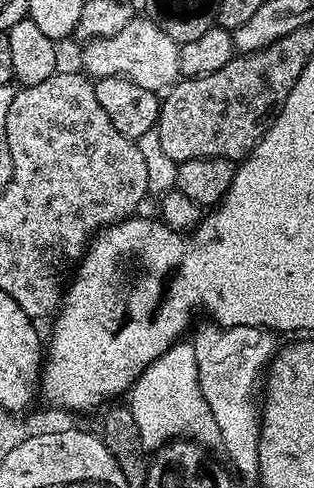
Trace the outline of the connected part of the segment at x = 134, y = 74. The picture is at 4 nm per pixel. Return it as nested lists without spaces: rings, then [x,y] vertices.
[[[135,19],[129,21],[124,28],[118,30],[117,33],[113,33],[110,37],[100,37],[91,40],[89,44],[83,48],[86,50],[82,53],[82,65],[87,69],[85,72],[94,79],[100,77],[123,77],[132,83],[140,83],[140,87],[144,87],[145,89],[162,91],[179,80],[179,48],[178,42],[173,41],[168,35],[164,35],[164,31],[158,26],[157,21],[153,19],[147,19],[147,21]]]

